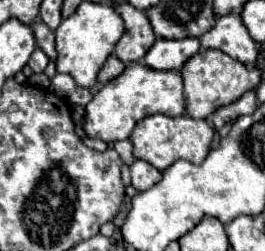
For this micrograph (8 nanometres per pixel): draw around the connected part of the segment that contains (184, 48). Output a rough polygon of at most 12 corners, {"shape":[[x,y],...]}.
{"shape":[[198,37],[158,39],[144,55],[152,69],[174,69],[196,55]]}

